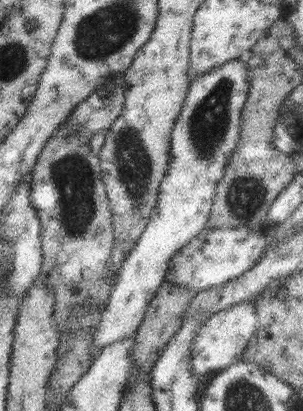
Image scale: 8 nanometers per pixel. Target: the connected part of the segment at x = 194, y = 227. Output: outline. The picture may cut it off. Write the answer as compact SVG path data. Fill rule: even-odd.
M245 57L234 59L191 81L170 134L171 166L160 182L159 199L146 228L142 230L136 246L122 261L114 288L96 326L92 342L94 356L106 345L135 336L149 303L164 282L172 256L204 230L217 185L240 141L242 111L250 88L246 68Z

